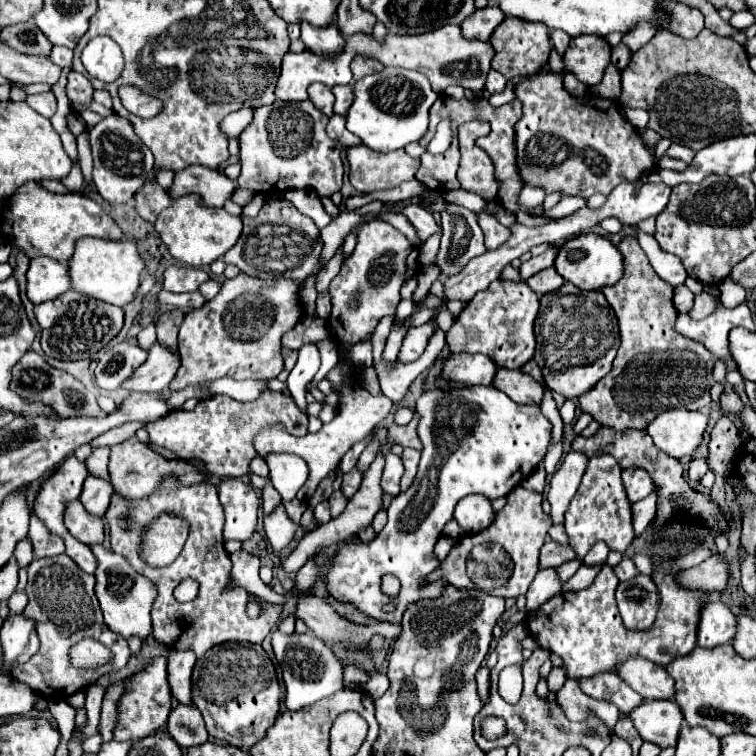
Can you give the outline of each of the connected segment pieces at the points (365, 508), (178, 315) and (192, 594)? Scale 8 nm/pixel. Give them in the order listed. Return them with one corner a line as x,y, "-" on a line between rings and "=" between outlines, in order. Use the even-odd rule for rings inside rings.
383,427
379,429
375,429
372,432
372,439
378,439
380,441
380,451
378,452
378,457
371,463
370,467
368,467
368,471
364,473
364,481
362,481
362,487
358,489
358,493
348,501
348,507
344,509
344,513
340,515
340,517
336,517
336,519
330,519
328,523
324,523
324,525
320,525
316,531
312,531
312,533
306,533
304,535
304,539
298,543
298,547
290,553
290,557
282,563
282,569
284,569
284,573
296,573
304,563
306,563
306,559
310,557
310,555
314,555
318,549
326,549
328,545
332,545
332,543
344,543
344,541
348,541
348,539
356,539
356,535
358,535
358,531
360,529
364,529
364,527
368,527
370,523
372,523
372,519
374,519
374,515
380,511
380,507
382,507
382,487
380,486
382,471
385,465
385,458
382,455
382,447
388,441
388,428
=
172,309
168,313
162,313
156,321
156,331
158,331
160,345
168,347
170,351
177,355
179,355
178,333
182,321
184,321
184,311
180,311
180,309
=
184,579
176,589
174,589
174,597
178,601
192,601
198,595
198,583
194,579

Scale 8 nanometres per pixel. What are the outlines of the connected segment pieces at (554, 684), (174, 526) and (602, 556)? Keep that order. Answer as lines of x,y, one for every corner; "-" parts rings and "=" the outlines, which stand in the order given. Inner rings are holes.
556,667
548,675
548,687
550,691
558,691
566,681
566,667
=
160,515
160,519
156,519
150,527
152,529
144,535
142,559
152,567
164,567
172,563
184,547
188,523
174,515
=
598,541
592,545
592,549
588,551
588,555
584,557
584,563
586,565
592,565
592,563
604,563
606,561
606,555
608,555
608,545
604,541

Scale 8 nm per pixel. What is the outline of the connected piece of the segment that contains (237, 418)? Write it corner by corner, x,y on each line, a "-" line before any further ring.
262,391
254,401
236,401
232,397
210,397
200,401
192,411
176,409
166,417
146,425
150,439
162,445
182,459
192,459
204,465
204,469
216,477
244,477
248,465
256,457
252,437
268,423
282,423
290,435
302,437
308,427
308,415
304,415
294,399
276,391

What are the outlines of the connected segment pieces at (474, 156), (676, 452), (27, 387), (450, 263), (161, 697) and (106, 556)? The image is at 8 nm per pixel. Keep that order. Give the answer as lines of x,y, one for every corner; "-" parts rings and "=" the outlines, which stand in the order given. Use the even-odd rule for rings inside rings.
478,120
464,123
458,127
458,139
460,139
460,169
458,169
458,181
462,189
482,195
486,201
490,197
496,197
498,185
494,181
494,167
492,159
488,159
488,153
484,153
474,139
480,135
488,135
490,125
=
666,411
650,423
648,435
658,449
668,453
670,457
680,459
694,453
706,425
708,415
700,411
=
26,351
24,357
20,357
20,361
16,363
16,367
12,367
12,383
10,389
16,391
16,395
20,395
22,399
30,401
40,401
44,405
50,405
52,409
56,409
56,413
60,417
74,417
74,415
88,415
88,417
104,417
106,413
96,403
94,393
88,393
86,387
74,379
72,375
68,375
66,371
58,371
52,365
48,365
44,361
44,357
36,355
34,351
=
448,203
440,211
442,217
442,243
436,265
442,269
442,275
452,277
476,255
486,251
484,235
476,223
476,215
462,205
=
156,657
152,665
148,665
142,673
128,677
128,691
120,701
120,713
118,713
118,725
114,729
116,741
126,739
144,739
150,733
158,731
170,713
170,687
168,687
168,673
166,673
166,659
=
90,545
90,549
100,563
96,575
96,595
104,613
104,623
110,627
110,631
124,639
138,637
140,641
146,641
146,637
152,633
150,609
156,601
156,587
152,587
152,581
144,579
144,575
136,573
122,555
116,555
102,545

